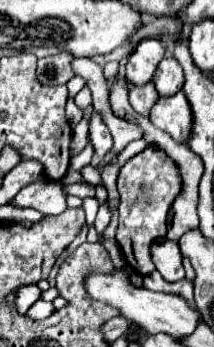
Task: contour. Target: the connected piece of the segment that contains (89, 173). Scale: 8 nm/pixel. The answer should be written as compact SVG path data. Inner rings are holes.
M87 165L83 167L80 172L85 177L87 182L93 185L94 187L103 184L101 173L97 171L93 166Z

